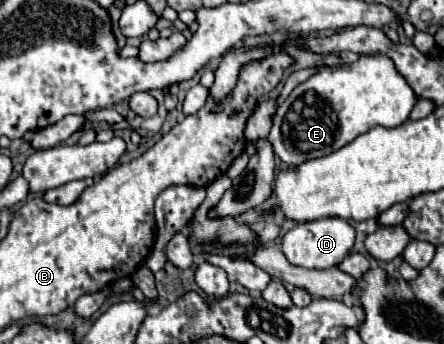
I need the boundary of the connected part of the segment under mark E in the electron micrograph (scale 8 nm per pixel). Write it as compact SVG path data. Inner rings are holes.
M381 54L361 56L357 62L347 66L323 68L307 82L299 84L277 108L267 140L271 142L273 152L287 166L295 168L307 160L315 160L343 148L375 126L401 126L409 118L415 102L413 90L407 86L405 78L399 76L391 58ZM307 96L311 96L313 104L305 104Z

